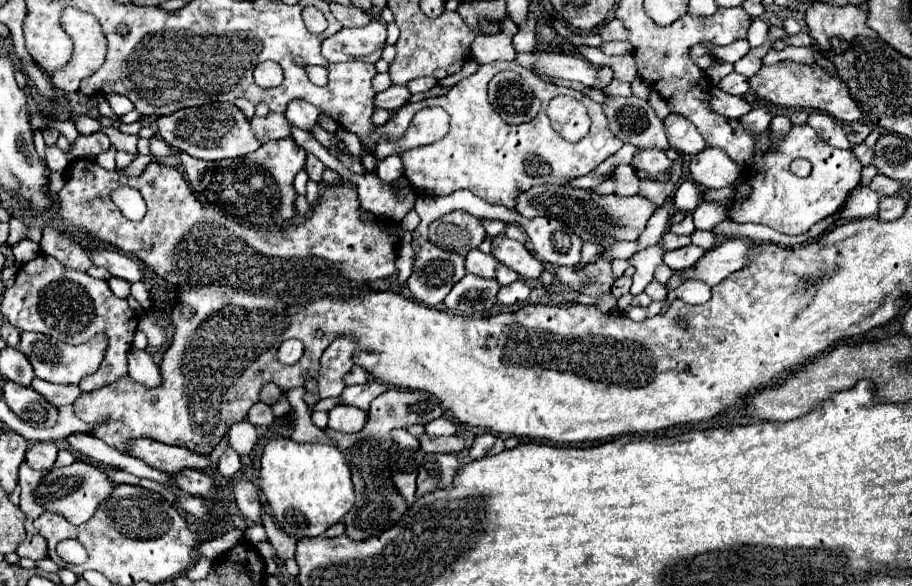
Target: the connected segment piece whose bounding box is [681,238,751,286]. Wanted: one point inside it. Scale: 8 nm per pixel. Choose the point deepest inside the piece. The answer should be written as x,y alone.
716,264

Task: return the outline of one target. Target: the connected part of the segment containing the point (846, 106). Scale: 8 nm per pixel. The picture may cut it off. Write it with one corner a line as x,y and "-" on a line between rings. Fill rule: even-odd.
783,60
783,62
777,62
773,66
763,66
757,72
757,76
753,76
749,80
749,84
751,84
751,90
759,98
763,98
767,102
773,102
777,106
787,106
787,108
815,108
815,110
831,114
839,122
855,122
855,120
861,118
861,110
853,102
853,98
849,94
849,88
845,86
845,82
839,80
837,76
829,76
817,64
807,66
807,64

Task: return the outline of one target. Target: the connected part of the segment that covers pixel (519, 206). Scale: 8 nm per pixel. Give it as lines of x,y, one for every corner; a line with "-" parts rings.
533,186
527,192
521,192
515,202
515,210
525,218
547,216
561,220
565,226
587,242
599,246
609,246
615,240
637,240
647,226
647,220
655,212
655,204
647,198
635,196
597,196
591,190
579,190
571,186

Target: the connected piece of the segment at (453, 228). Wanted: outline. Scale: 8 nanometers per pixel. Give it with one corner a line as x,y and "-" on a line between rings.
455,210
429,224
429,240
441,250
465,256
485,240
485,230
479,218

